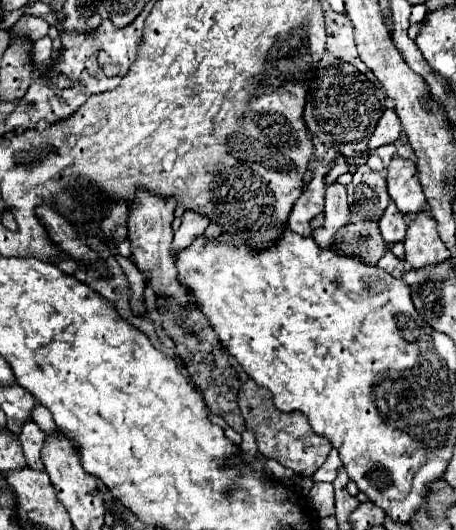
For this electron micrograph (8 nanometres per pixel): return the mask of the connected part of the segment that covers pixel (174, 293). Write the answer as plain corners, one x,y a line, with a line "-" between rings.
138,189
134,201
130,203
130,215
128,215
128,239
132,249
132,261
138,267
138,271
144,275
146,285
160,295
174,299
182,309
190,307
190,299
186,297
186,289
176,279
176,265
174,257
170,253
170,243
174,239
172,221
174,221
174,209
176,201
174,197
160,197
156,193
150,193
146,189

